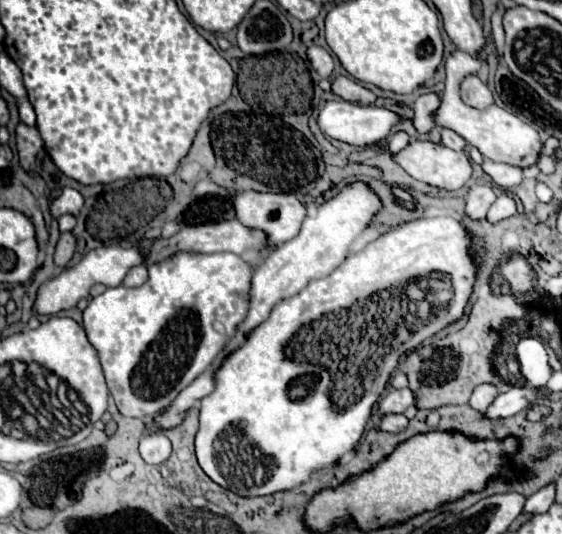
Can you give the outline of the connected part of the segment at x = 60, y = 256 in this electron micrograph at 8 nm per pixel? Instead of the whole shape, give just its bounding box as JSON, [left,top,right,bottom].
[55,232,75,268]

